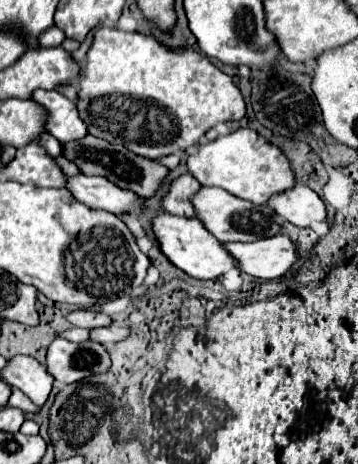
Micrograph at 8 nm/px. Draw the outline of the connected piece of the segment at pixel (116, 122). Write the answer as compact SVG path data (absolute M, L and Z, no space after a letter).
M101 27L95 33L93 45L91 45L91 49L87 53L87 61L85 61L85 67L83 67L81 77L79 77L79 87L81 87L81 91L79 91L79 103L77 103L77 107L79 107L81 119L89 127L89 133L95 135L95 137L101 137L105 141L125 145L129 151L133 151L133 153L137 153L141 157L147 157L147 159L161 159L165 155L173 155L173 153L185 151L185 149L197 145L199 137L205 135L217 123L221 123L221 121L239 121L239 119L245 117L245 111L247 111L243 95L241 95L239 87L233 83L233 79L229 75L225 75L223 71L219 71L207 57L203 57L195 49L191 49L191 47L179 47L177 51L173 51L173 49L167 49L163 43L159 43L153 35L143 35L143 33L137 33L137 31L129 33L129 31L121 31L117 27Z

